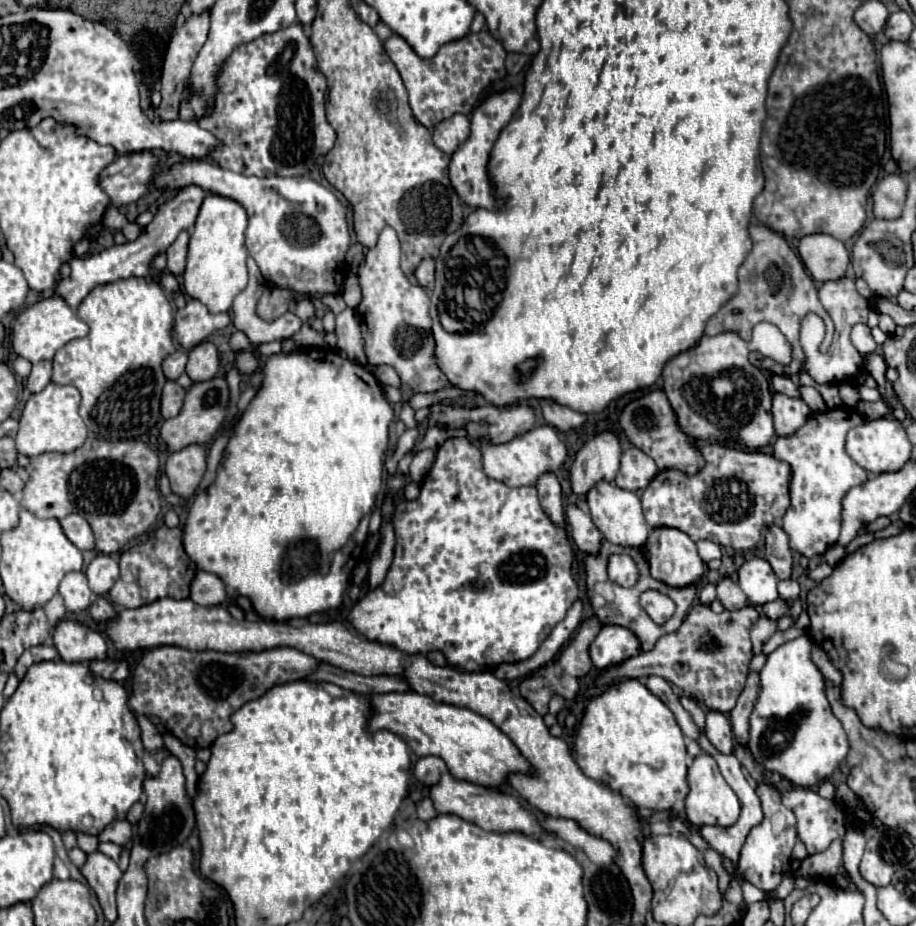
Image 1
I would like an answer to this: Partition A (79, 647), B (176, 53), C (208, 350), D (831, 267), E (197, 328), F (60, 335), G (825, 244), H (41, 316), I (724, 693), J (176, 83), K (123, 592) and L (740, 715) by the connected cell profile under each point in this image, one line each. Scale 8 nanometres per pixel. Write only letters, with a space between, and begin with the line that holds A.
A
B J
C
D G
E
F H
I
K
L

